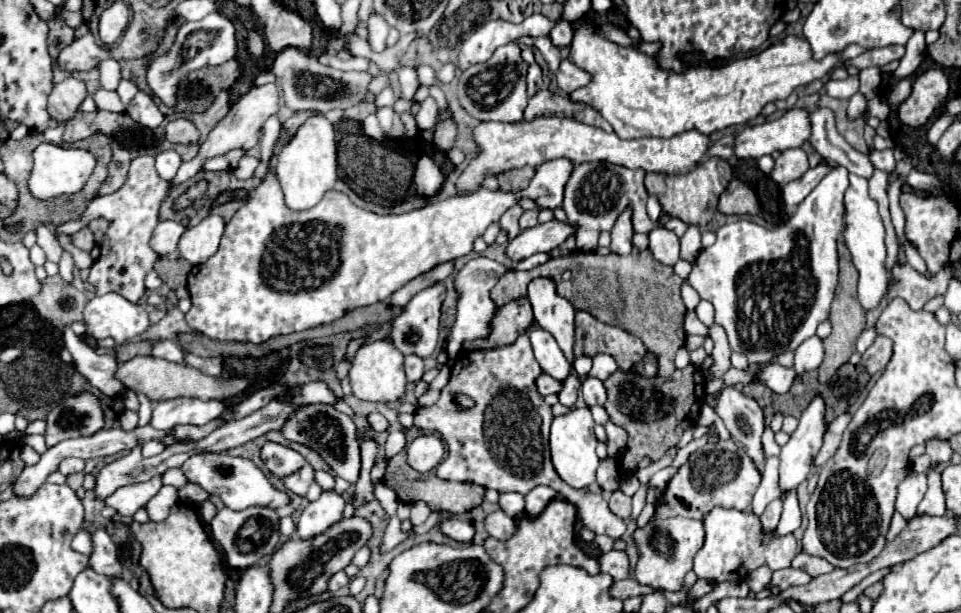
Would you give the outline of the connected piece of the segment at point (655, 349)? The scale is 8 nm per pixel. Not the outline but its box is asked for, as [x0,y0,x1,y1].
[491,250,685,378]

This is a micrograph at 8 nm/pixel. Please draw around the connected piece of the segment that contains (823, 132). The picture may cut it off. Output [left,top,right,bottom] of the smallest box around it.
[807,108,873,180]

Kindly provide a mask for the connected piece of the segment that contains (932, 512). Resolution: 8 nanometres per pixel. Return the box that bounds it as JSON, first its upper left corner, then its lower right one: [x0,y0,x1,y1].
[919,470,945,516]

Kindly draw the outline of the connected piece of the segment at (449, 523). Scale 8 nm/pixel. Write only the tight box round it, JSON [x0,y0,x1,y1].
[439,516,475,542]

